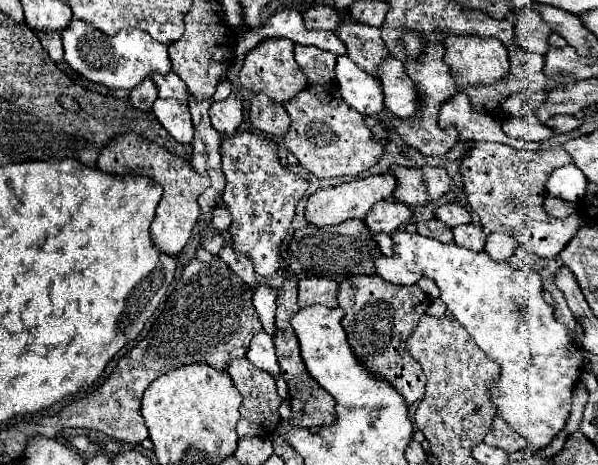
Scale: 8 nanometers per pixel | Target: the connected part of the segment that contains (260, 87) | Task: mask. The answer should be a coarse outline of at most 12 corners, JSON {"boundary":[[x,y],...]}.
{"boundary":[[266,39],[244,57],[244,89],[276,103],[308,85],[294,43]]}

